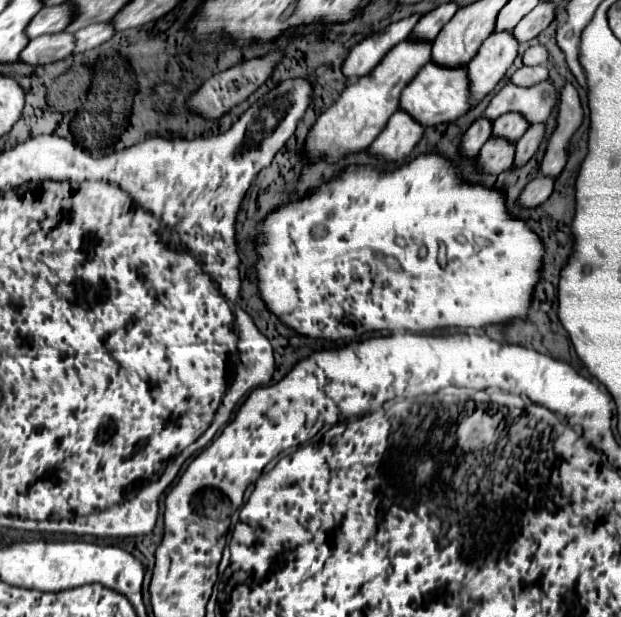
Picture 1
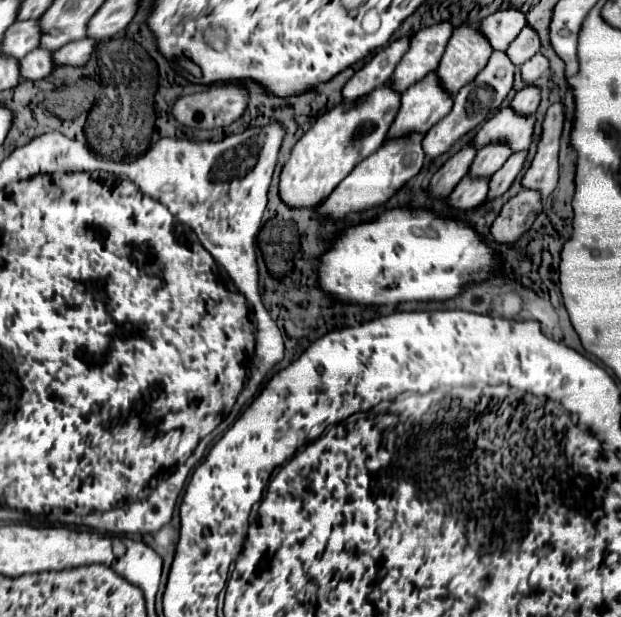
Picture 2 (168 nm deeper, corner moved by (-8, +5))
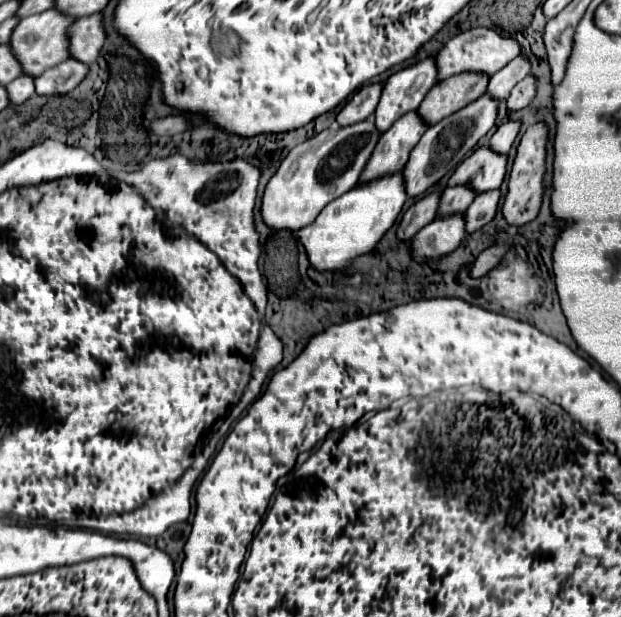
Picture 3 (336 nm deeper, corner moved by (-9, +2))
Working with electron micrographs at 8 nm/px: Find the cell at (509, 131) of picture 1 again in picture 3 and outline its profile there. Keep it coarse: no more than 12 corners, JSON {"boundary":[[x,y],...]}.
{"boundary":[[447,186],[439,214],[465,212],[475,200],[471,186]]}

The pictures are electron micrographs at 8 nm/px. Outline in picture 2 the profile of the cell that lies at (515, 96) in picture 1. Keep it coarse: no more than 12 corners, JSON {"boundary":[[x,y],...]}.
{"boundary":[[500,109],[474,135],[472,147],[506,143],[526,151],[534,117]]}

